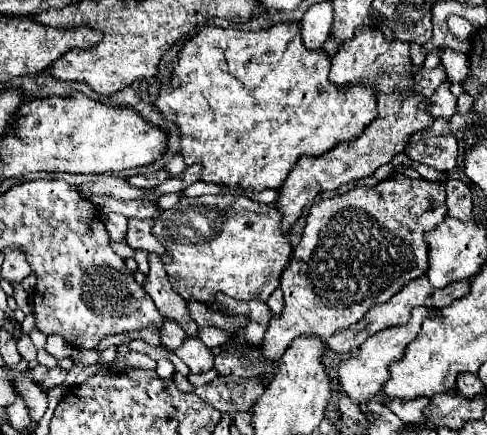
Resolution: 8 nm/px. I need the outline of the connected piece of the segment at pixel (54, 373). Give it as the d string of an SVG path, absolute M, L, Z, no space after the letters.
M52 367L52 369L48 371L48 375L46 375L46 379L42 379L40 383L42 383L44 391L48 391L50 387L62 385L64 377L66 377L66 369L62 369L62 367Z

